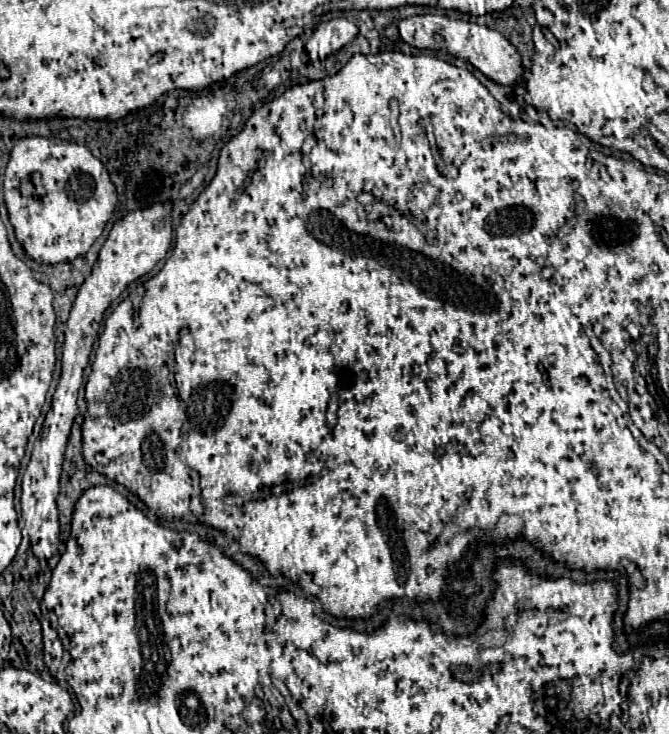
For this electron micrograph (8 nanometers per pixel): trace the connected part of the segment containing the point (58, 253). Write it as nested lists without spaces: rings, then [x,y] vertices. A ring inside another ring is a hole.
[[[43,136],[21,138],[13,146],[5,170],[3,196],[9,212],[9,222],[15,228],[17,240],[23,244],[27,256],[41,264],[73,262],[77,256],[87,254],[93,242],[103,234],[103,228],[111,218],[117,202],[115,186],[109,180],[109,172],[87,146],[77,142],[53,142]]]

